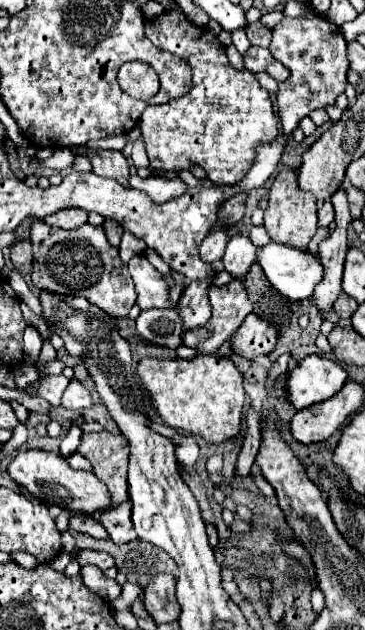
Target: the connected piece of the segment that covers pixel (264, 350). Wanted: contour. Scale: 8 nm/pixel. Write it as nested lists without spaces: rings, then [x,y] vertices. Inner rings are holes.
[[[249,313],[229,341],[235,353],[247,359],[255,359],[257,355],[269,355],[275,349],[277,329],[267,319]]]

